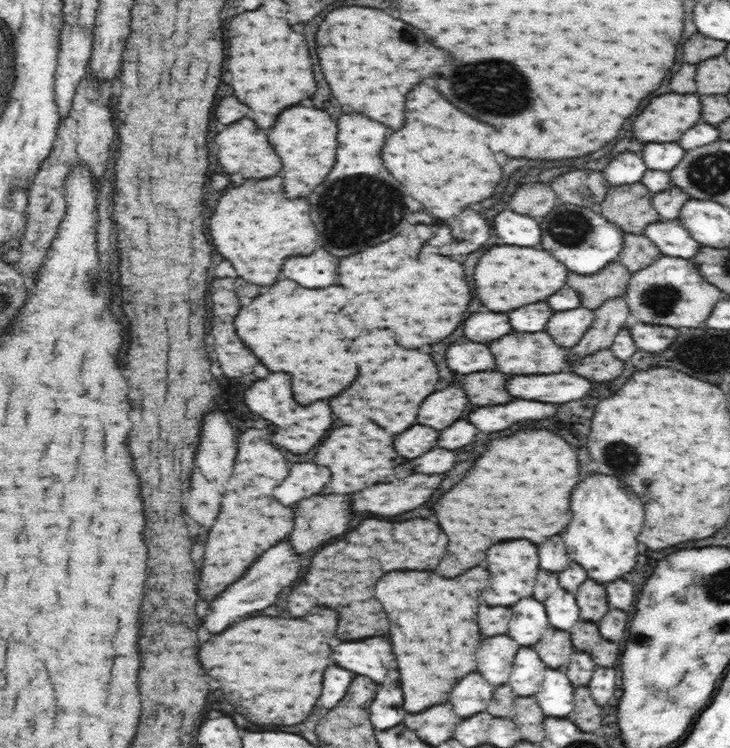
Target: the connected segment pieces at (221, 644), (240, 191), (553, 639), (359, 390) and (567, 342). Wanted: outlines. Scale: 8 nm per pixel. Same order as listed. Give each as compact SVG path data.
M312 608L308 616L302 618L268 618L256 616L246 618L242 622L232 624L222 634L212 636L206 644L200 646L200 662L206 668L208 676L220 682L220 688L226 700L246 716L254 724L280 724L280 726L294 726L308 718L312 712L320 690L322 690L322 672L330 666L330 644L326 640L332 638L338 624L338 612L332 608Z
M282 178L246 180L238 188L230 188L218 200L218 206L208 224L212 244L234 264L240 278L270 286L278 280L280 268L290 256L308 256L318 250L318 232L310 220L306 198L290 200L284 196Z
M552 626L546 628L544 636L540 638L540 642L536 646L532 646L540 655L546 666L550 668L560 668L566 666L571 661L572 648L571 636L568 632L560 632Z
M356 340L356 360L360 360L360 376L356 376L356 384L328 400L332 412L344 426L380 424L380 428L388 428L394 436L404 432L404 428L412 428L416 412L420 412L420 402L434 392L438 382L438 370L432 358L426 352L400 348L400 344L380 344L380 340L360 344Z
M582 306L565 311L555 311L556 314L548 320L546 332L566 348L572 348L590 328L594 313Z

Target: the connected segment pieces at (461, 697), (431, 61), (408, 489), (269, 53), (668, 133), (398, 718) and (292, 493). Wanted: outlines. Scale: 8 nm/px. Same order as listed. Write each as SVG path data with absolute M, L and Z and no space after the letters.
M478 672L464 676L450 694L454 712L460 718L468 718L472 714L484 712L492 700L492 690L494 688Z
M364 6L330 12L320 26L318 42L322 42L316 44L318 60L340 108L344 112L360 112L390 128L404 124L404 102L412 86L428 78L434 68L446 64L450 58L448 52L426 42L426 36L416 28L390 18L382 10Z
M412 474L394 484L378 484L350 496L354 512L372 512L380 516L396 516L422 506L438 488L442 476Z
M264 2L260 10L234 16L226 30L228 70L232 74L230 86L234 88L236 98L252 108L258 128L274 126L284 108L294 106L316 92L306 38L280 22L286 20L268 16L268 4Z
M696 94L658 96L634 120L634 138L640 142L678 143L686 130L702 122L701 110Z
M396 670L388 672L386 682L378 688L378 694L372 700L369 710L369 718L378 730L388 730L404 720L406 710L402 708L402 688Z
M300 462L290 468L288 478L276 486L274 498L280 504L296 504L312 494L320 494L324 484L330 480L330 470L328 468L318 468L316 464Z

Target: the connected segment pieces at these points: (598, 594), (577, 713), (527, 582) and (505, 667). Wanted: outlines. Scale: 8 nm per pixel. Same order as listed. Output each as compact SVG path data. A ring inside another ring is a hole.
M588 577L575 591L575 599L582 621L598 622L610 608L606 602L606 590L602 584Z
M576 688L574 692L575 707L571 712L574 724L582 732L596 732L602 726L602 708L592 698L589 688Z
M510 540L496 544L488 550L486 556L488 570L492 574L490 586L482 592L482 600L490 606L512 606L522 598L532 596L532 588L536 584L538 574L538 548L530 540Z
M492 636L482 640L480 652L476 652L478 672L494 686L506 684L516 650L518 644L508 636Z

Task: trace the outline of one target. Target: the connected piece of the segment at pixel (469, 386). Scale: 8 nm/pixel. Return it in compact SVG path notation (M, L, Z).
M474 372L464 376L460 386L464 388L472 406L496 406L510 402L510 394L504 390L508 376L502 372Z

